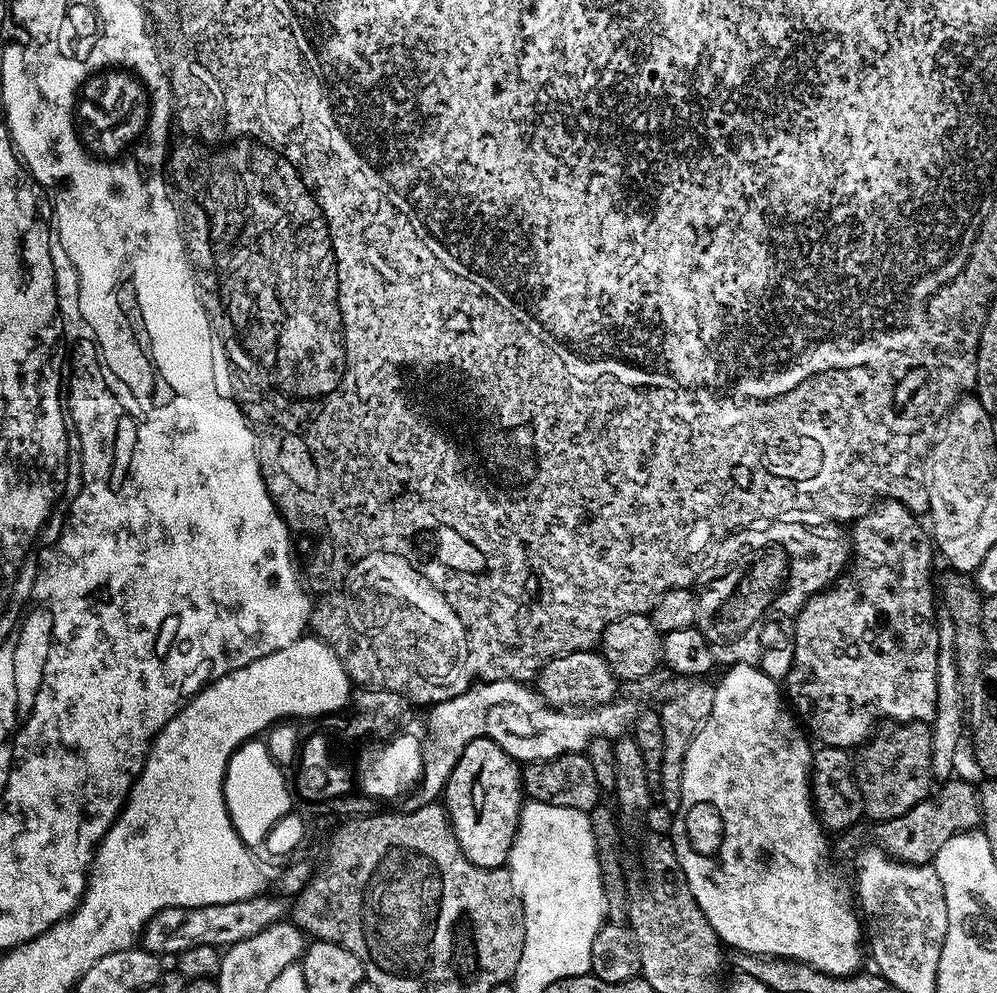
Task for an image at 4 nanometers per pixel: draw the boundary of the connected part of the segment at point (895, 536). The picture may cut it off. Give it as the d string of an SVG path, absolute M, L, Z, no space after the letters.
M890 500L887 502L877 502L869 508L868 513L865 516L859 516L850 528L850 548L854 555L851 557L850 563L846 571L837 578L836 583L825 588L824 591L819 592L817 596L812 596L804 604L802 611L795 613L794 623L796 629L794 630L794 666L790 670L786 681L786 696L790 701L791 707L794 709L795 715L802 721L803 727L807 729L813 737L814 735L820 739L821 745L829 744L835 748L847 748L849 750L856 750L861 747L873 735L875 726L879 720L892 720L888 722L895 722L896 724L908 724L911 720L916 720L919 724L931 725L934 714L936 713L936 699L938 698L938 630L936 629L936 622L938 619L938 611L936 612L936 600L932 597L932 552L934 556L934 544L931 539L920 529L917 513L911 512L911 510L904 504L899 504L896 500Z

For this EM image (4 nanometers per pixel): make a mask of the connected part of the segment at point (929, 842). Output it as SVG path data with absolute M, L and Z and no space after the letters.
M951 778L943 781L927 800L918 801L906 814L879 825L883 847L889 856L905 860L907 864L932 864L938 850L960 832L971 832L981 827L980 793L977 785Z

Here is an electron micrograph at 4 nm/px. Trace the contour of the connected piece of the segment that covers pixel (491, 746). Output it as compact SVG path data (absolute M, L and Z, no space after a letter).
M472 740L462 750L448 784L442 793L442 803L452 822L452 829L470 862L483 868L503 868L516 837L516 827L520 825L522 807L522 768L512 757L507 756L492 740Z

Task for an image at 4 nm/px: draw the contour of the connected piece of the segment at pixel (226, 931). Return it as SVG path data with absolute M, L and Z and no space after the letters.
M268 895L251 896L250 899L232 903L196 905L193 908L167 907L148 919L148 925L142 933L143 951L159 956L174 956L190 946L214 945L224 948L252 937L268 925L281 923L289 913L287 897Z

